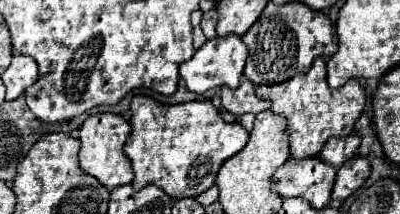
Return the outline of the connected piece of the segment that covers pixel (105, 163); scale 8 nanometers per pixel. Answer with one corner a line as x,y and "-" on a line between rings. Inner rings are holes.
95,113
95,115
87,117
87,121
79,129
81,169
85,173
93,175
109,191
133,181
133,165
127,159
127,155
123,153
123,145
129,135
131,135
131,125
121,115
115,115
115,113

